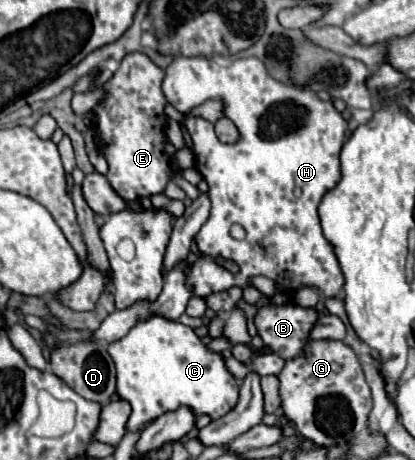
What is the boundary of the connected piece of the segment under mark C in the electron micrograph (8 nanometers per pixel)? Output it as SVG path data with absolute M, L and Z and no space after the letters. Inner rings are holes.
M152 316L148 322L138 322L124 338L108 344L108 352L118 370L116 392L132 408L126 422L132 432L176 406L192 406L198 416L208 414L216 420L238 402L238 382L226 370L224 358L210 352L190 326Z

